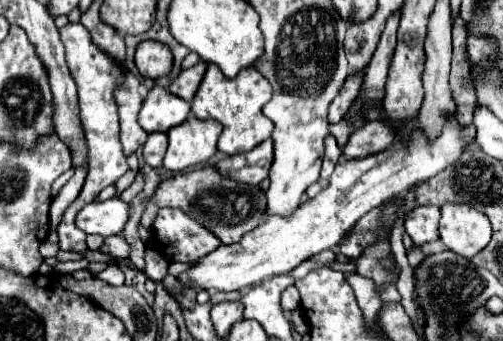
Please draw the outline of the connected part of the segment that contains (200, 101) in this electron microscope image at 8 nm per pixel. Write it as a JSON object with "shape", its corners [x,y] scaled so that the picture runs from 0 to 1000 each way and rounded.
{"shape":[[[412,191],[408,226],[400,238],[396,273],[380,302],[380,326],[388,343],[419,343],[443,367],[443,390],[433,408],[433,443],[447,455],[467,455],[483,443],[499,443],[515,419],[539,402],[543,361],[523,337],[523,308],[539,296],[539,249],[535,238],[503,196],[479,202],[463,232],[447,226],[431,191]]]}

